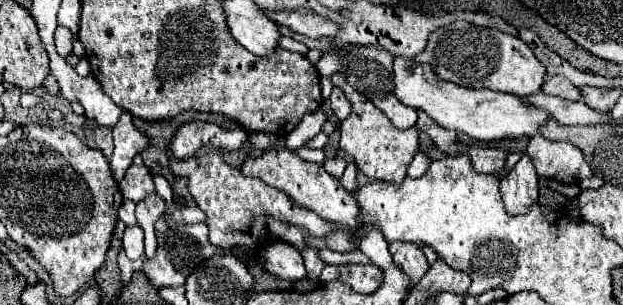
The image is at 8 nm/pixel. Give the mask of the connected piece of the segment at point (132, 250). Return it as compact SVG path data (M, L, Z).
M139 225L127 227L122 238L122 248L131 260L137 260L144 256L144 232Z

